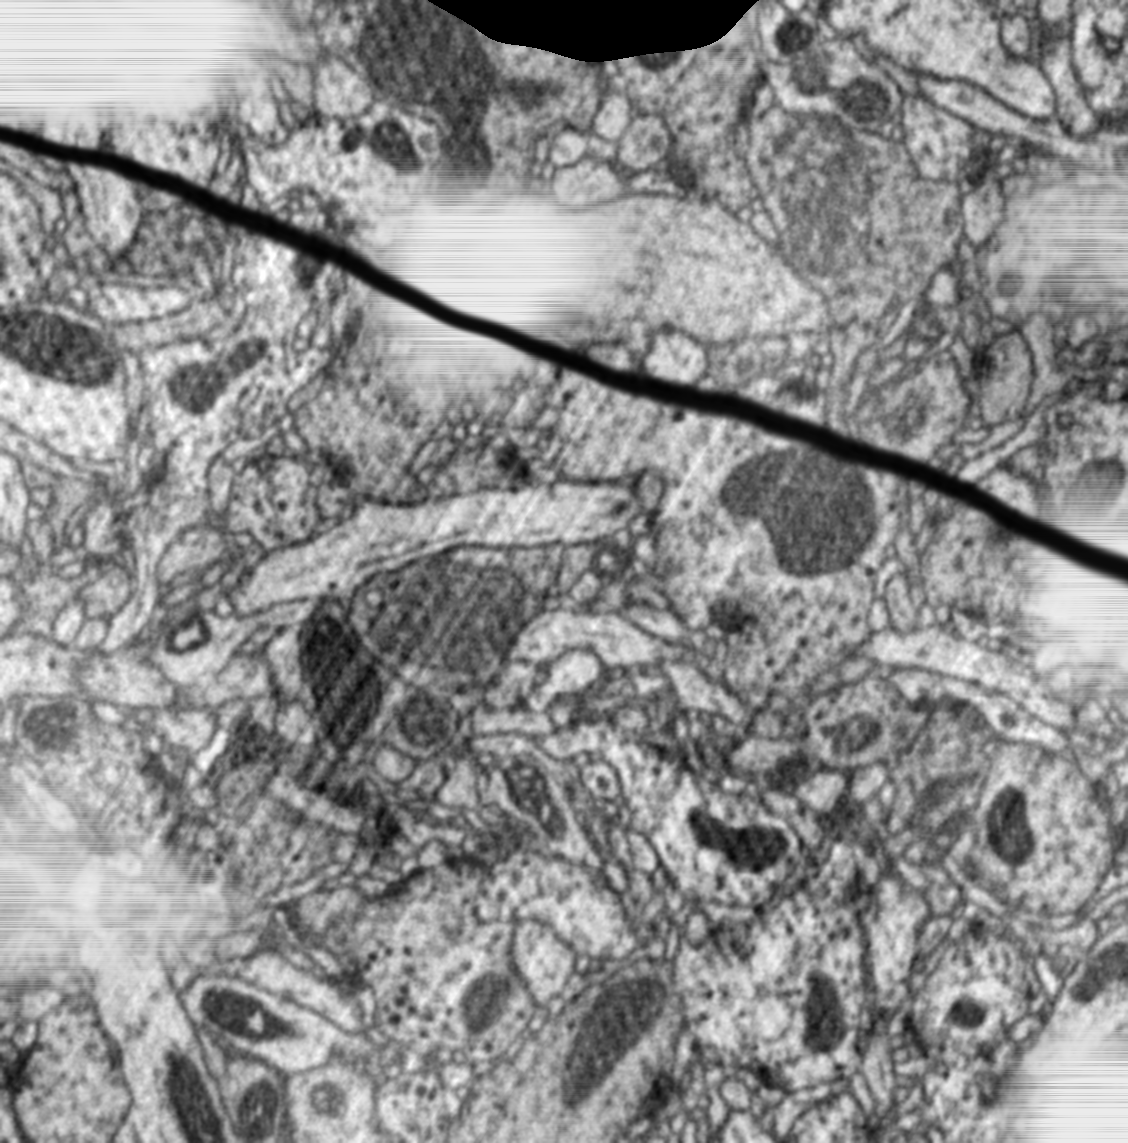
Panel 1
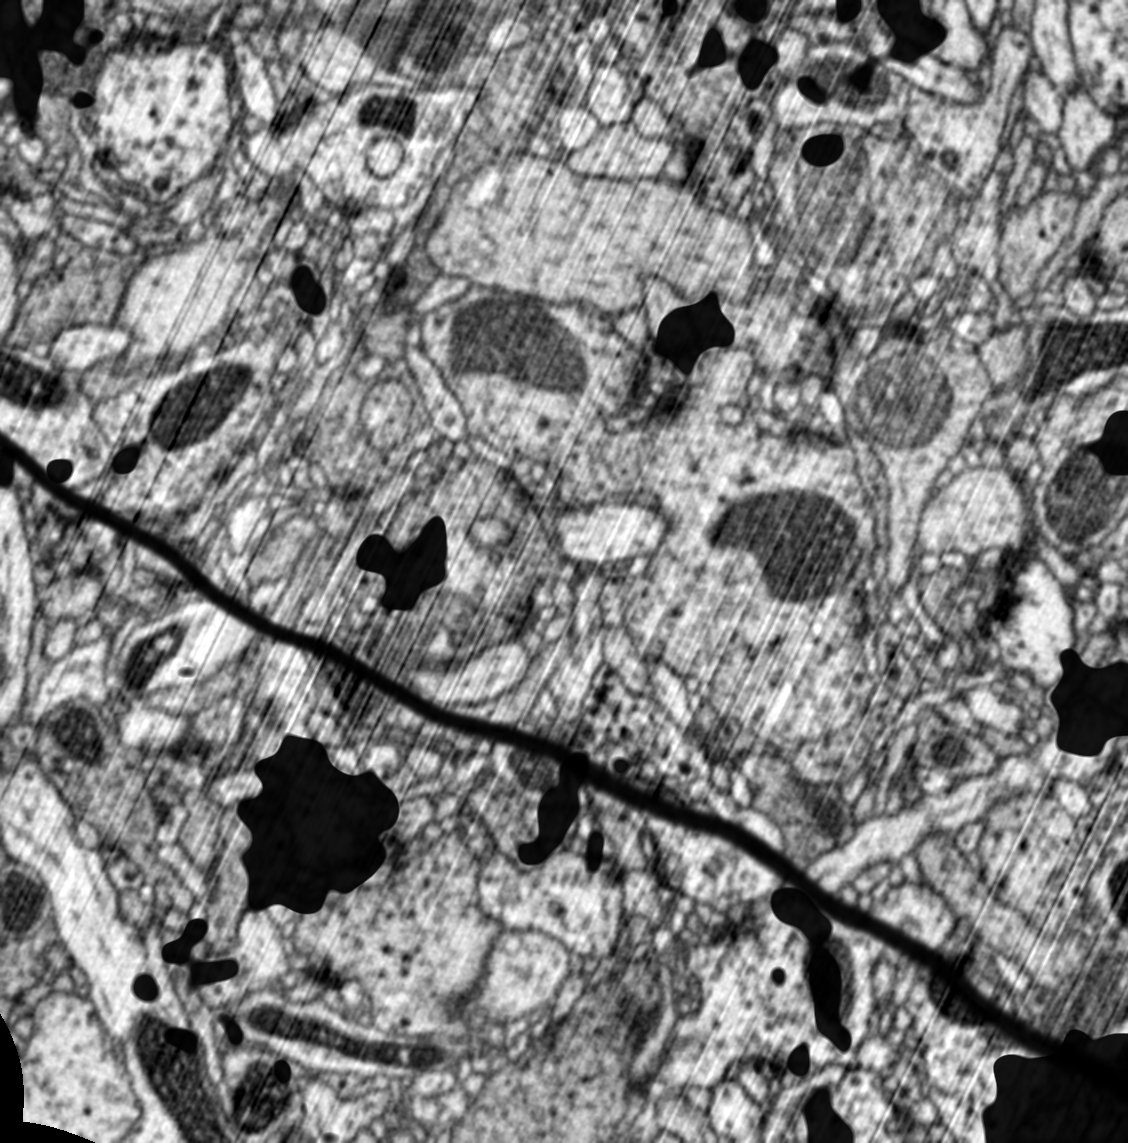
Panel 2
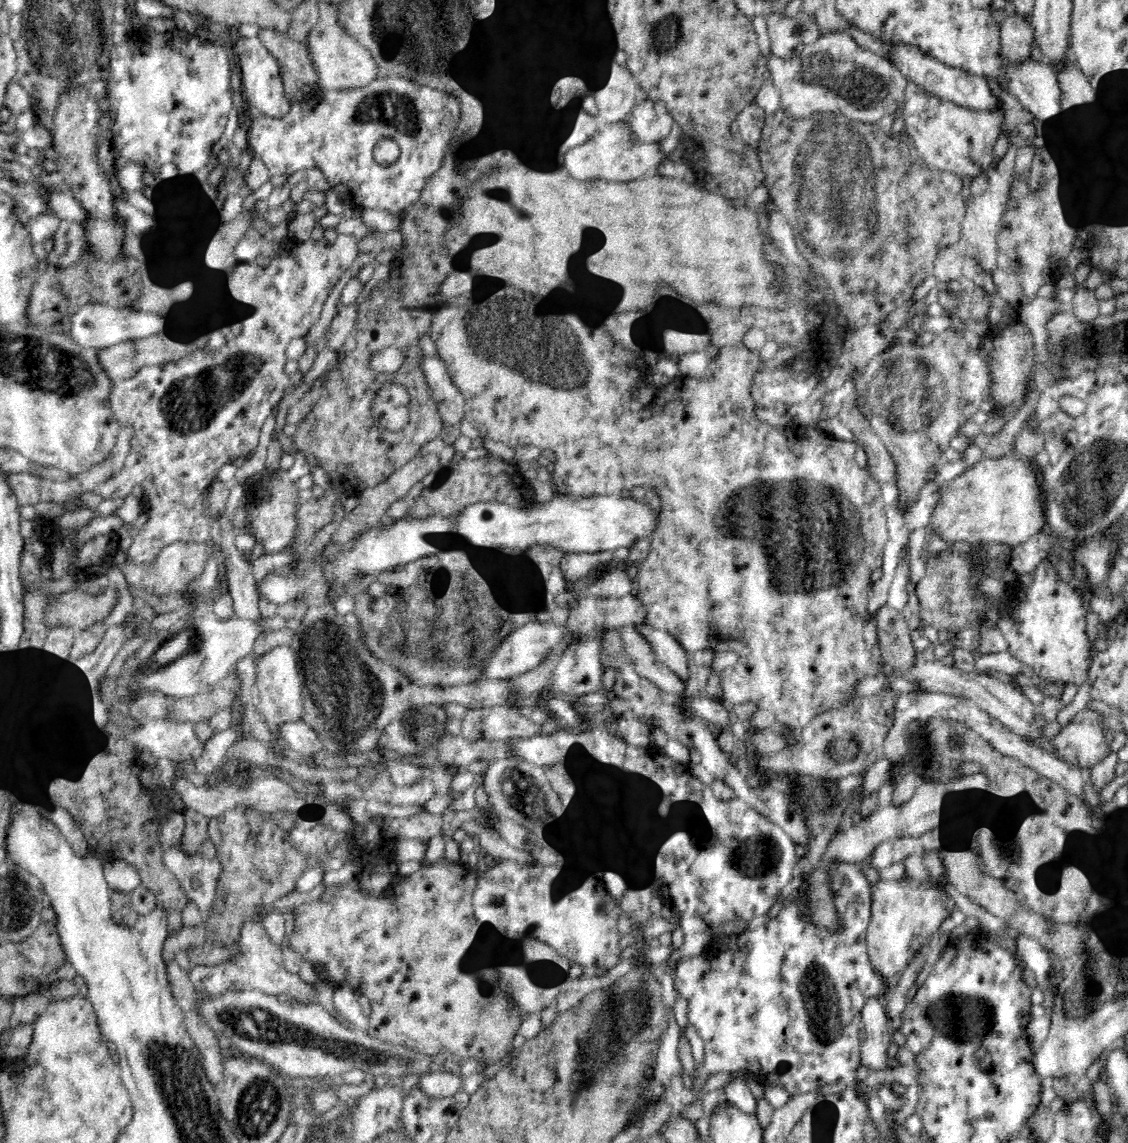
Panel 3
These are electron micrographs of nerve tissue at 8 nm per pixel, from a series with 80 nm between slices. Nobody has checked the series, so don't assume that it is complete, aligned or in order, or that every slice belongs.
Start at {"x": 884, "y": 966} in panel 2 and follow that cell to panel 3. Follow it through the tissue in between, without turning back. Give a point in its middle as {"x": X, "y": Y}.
{"x": 877, "y": 1026}

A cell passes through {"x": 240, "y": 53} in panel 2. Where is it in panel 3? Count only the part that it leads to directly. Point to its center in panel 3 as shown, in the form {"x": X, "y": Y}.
{"x": 262, "y": 86}

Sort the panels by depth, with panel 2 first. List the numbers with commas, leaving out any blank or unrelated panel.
2, 3, 1

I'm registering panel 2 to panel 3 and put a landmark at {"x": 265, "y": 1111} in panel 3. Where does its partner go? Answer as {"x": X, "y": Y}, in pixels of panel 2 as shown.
{"x": 268, "y": 1106}

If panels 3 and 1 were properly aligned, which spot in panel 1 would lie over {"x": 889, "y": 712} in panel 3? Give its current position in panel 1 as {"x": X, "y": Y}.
{"x": 896, "y": 695}

